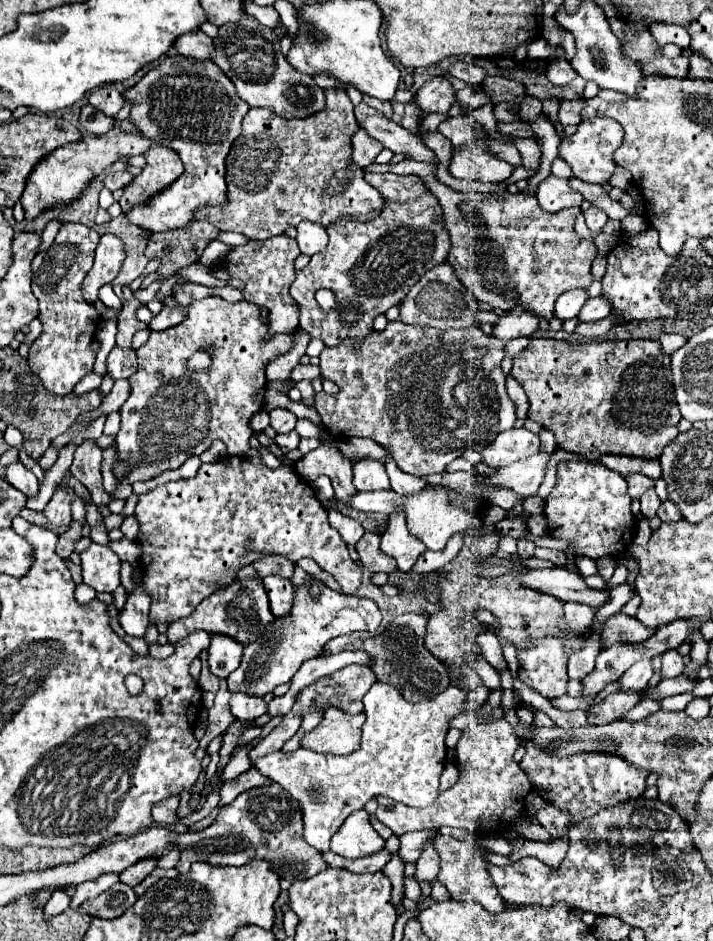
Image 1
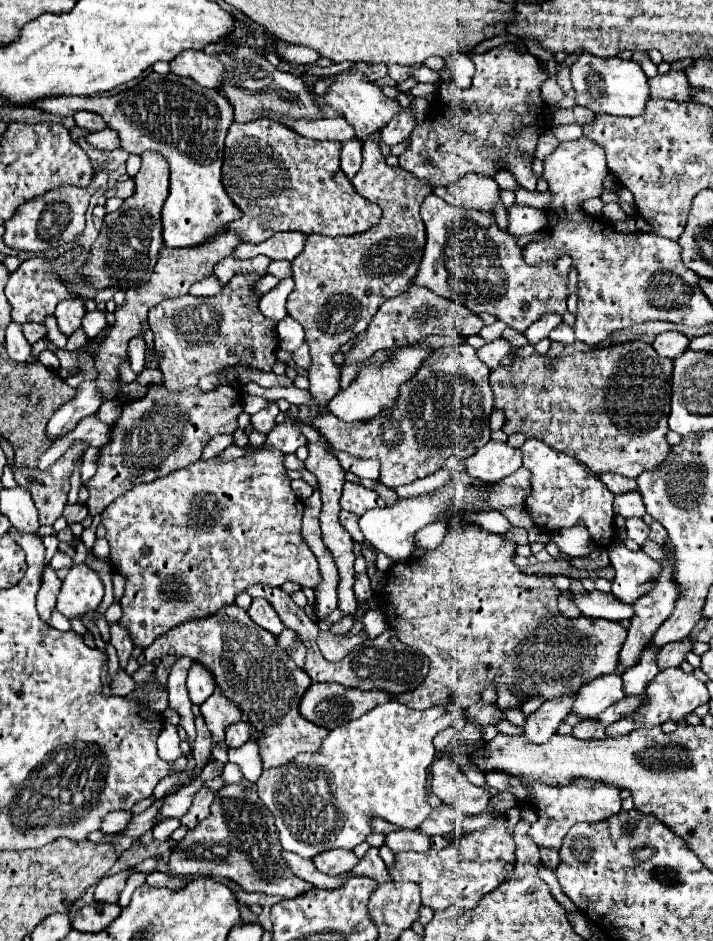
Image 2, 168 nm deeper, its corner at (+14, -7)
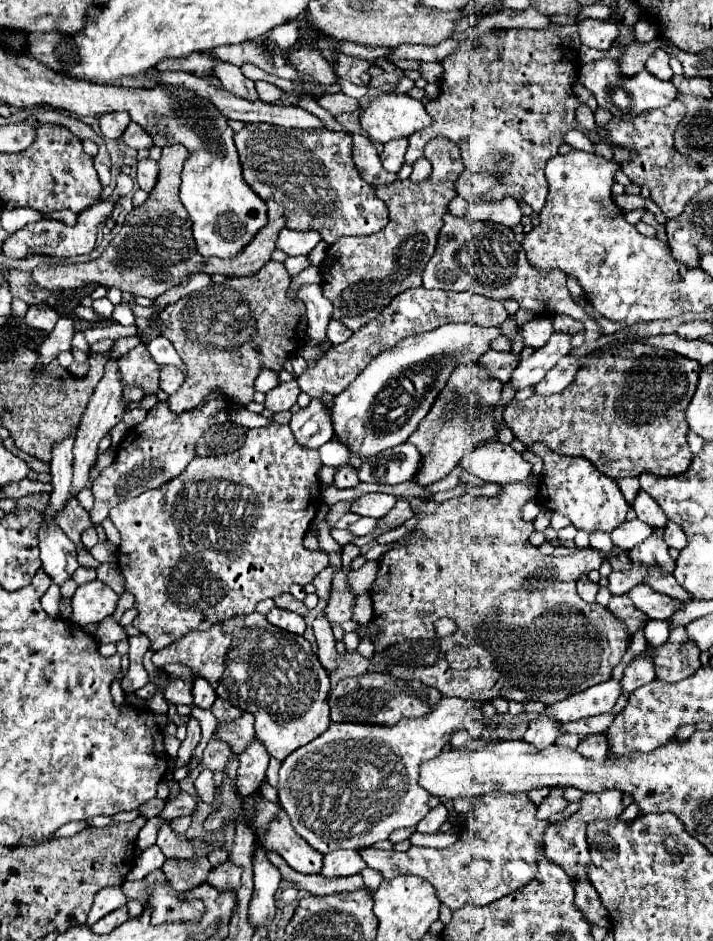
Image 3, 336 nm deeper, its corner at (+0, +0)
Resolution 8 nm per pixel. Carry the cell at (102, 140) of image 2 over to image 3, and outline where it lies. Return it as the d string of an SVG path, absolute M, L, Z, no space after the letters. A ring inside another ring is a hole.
M131 123L127 129L125 129L125 133L123 133L123 137L121 137L129 147L133 147L133 149L151 149L153 147L153 141L151 141L151 135L143 129L143 127L139 127L139 125L135 125L135 123Z

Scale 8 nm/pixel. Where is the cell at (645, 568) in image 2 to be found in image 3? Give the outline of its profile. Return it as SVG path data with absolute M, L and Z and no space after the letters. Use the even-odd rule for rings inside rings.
M649 569L649 579L647 579L647 585L659 593L665 593L673 599L679 599L683 603L691 601L689 593L675 581L673 575L661 575L659 569Z

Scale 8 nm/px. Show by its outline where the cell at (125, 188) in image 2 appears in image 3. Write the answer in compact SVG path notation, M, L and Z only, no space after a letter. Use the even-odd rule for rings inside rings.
M145 159L145 161L139 161L137 165L137 175L135 175L135 181L137 185L143 189L143 191L151 191L157 177L159 177L159 163L157 161L151 161L151 159Z

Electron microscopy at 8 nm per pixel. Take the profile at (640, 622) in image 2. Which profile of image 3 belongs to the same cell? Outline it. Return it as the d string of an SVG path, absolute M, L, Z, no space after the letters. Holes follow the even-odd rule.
M647 653L639 655L625 669L625 675L621 679L621 693L629 695L653 679L655 679L655 665L653 665L651 655Z

